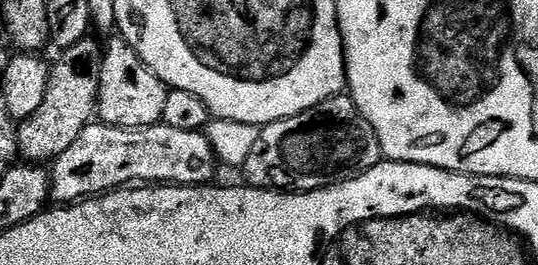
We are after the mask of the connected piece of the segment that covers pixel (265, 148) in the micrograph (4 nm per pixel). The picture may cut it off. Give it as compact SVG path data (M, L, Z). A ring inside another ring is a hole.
M343 92L335 98L329 98L316 104L316 108L308 108L296 116L261 127L256 144L244 167L245 181L249 185L257 186L259 190L281 190L283 192L319 190L325 186L334 186L337 182L348 180L355 172L371 170L373 166L383 161L383 158L378 133L362 119L362 114L356 108L354 99L349 93Z

